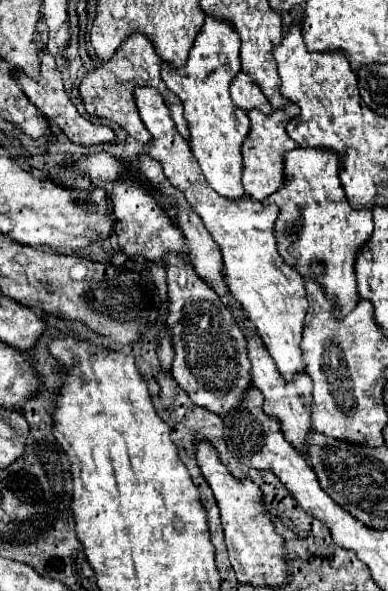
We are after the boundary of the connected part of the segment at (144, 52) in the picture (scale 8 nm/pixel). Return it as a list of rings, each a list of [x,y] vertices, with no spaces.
[[[134,33],[132,37],[128,37],[124,41],[124,45],[120,47],[120,53],[116,53],[112,57],[112,61],[104,63],[96,71],[88,73],[88,77],[82,81],[80,93],[82,93],[82,101],[84,101],[84,107],[86,107],[88,115],[104,117],[104,119],[108,119],[112,123],[118,123],[124,131],[128,131],[128,135],[132,135],[134,139],[148,145],[152,141],[152,137],[150,137],[148,129],[144,127],[140,115],[138,115],[134,89],[136,87],[154,87],[164,97],[164,101],[166,101],[166,105],[170,109],[172,121],[176,123],[176,129],[188,141],[188,123],[184,121],[182,101],[172,91],[166,91],[166,85],[164,85],[164,81],[160,77],[160,69],[162,69],[162,61],[160,61],[160,57],[156,53],[152,53],[152,43],[144,35]]]

